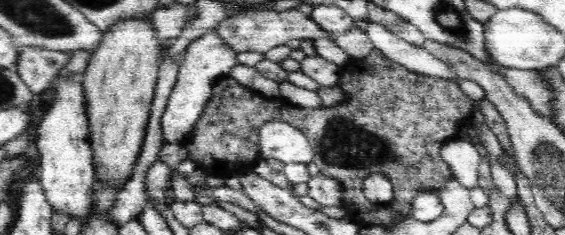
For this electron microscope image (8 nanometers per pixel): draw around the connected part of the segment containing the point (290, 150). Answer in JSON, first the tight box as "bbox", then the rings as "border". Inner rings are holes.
{"bbox":[257,122,317,166],"border":[[[284,122],[266,123],[259,130],[257,154],[284,164],[299,162],[314,166],[317,156],[308,138],[298,128]]]}

